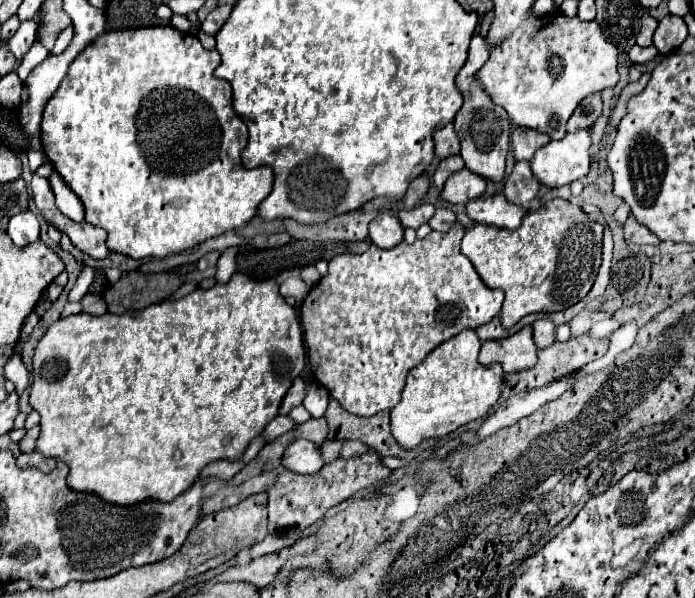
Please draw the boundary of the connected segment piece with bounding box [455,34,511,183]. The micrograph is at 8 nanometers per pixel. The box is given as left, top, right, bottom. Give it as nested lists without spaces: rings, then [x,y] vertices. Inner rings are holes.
[[[474,34],[469,49],[469,59],[455,79],[457,89],[463,93],[463,107],[455,117],[455,127],[461,141],[461,157],[465,161],[465,167],[483,179],[499,183],[505,177],[505,157],[509,151],[511,123],[507,111],[495,105],[489,99],[489,95],[485,95],[481,83],[477,83],[477,71],[483,67],[487,57],[489,57],[489,43],[480,34]]]

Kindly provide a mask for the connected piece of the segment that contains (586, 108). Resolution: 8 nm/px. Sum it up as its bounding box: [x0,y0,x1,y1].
[567,93,603,133]

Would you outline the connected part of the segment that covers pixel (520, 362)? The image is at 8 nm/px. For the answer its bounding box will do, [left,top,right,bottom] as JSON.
[479,327,537,373]

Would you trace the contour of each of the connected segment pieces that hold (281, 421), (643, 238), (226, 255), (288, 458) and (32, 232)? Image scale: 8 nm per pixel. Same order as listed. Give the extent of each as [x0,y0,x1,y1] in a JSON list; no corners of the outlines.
[[263,415,297,441],[623,215,661,245],[215,247,237,283],[283,439,325,475],[7,211,39,247]]

